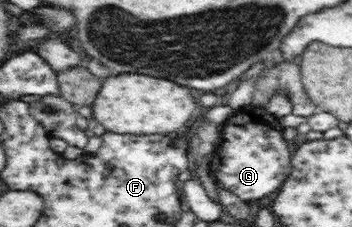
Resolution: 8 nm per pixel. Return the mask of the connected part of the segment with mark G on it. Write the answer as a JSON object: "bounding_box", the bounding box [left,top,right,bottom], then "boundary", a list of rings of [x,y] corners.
{"bounding_box":[212,104,292,202],"boundary":[[[250,104],[236,110],[236,114],[225,120],[223,127],[221,140],[212,151],[212,177],[245,202],[260,200],[260,198],[264,198],[264,196],[268,196],[268,194],[272,194],[272,192],[281,188],[282,183],[292,172],[292,156],[290,156],[288,142],[283,135],[283,127],[278,122],[278,118],[270,114],[266,106]]]}

